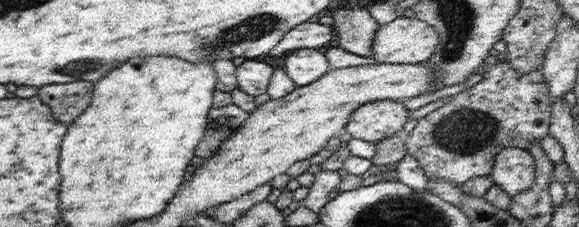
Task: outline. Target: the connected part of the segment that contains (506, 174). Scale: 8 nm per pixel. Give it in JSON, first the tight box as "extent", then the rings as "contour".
{"extent":[490,146,535,198],"contour":[[[510,146],[496,156],[490,174],[494,184],[501,186],[513,198],[533,186],[535,171],[532,154],[521,147]]]}

